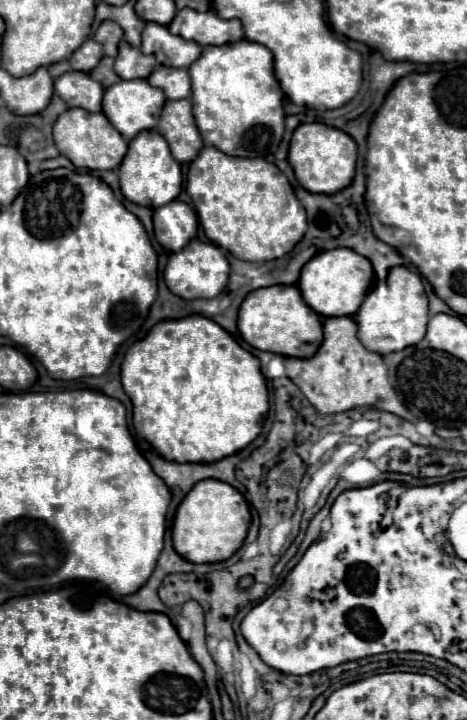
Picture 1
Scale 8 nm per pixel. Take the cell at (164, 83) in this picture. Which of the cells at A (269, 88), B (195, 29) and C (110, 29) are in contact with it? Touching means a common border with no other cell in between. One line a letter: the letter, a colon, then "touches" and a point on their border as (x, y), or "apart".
A: touches (190, 82)
B: apart
C: apart

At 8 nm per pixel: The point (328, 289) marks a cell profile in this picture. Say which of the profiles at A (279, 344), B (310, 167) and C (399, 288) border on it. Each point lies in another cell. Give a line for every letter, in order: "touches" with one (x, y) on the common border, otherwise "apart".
A: touches (307, 303)
B: apart
C: touches (364, 298)

